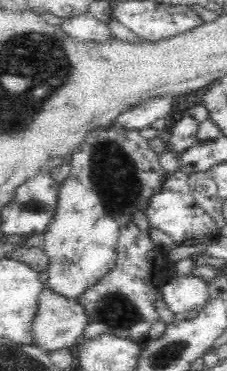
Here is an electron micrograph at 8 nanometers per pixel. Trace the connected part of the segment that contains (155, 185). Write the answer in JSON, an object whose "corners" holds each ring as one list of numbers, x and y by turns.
{"corners":[[117,121,110,123,110,125,106,125,106,127,98,127,98,129,94,129,88,133,86,139,84,139,84,143,80,145,76,152,71,154,71,159,71,175,68,177,67,181,61,183,57,213,52,217,50,221,51,225,48,225,46,232,44,233,45,241,41,247,49,257,49,264,47,267,48,283,45,284,46,287,52,293,64,297,66,300,77,302,82,293,86,292,92,285,96,285,102,277,106,277,106,275,114,269,114,265,116,265,116,260,118,259,116,249,119,243,120,231,132,223,132,215,144,212,149,207,149,202,152,200,152,197,158,196,162,192,168,174,162,169,162,166,160,166,160,154,154,152,152,148,150,148,150,141,139,131,128,130,125,127,122,127]]}

